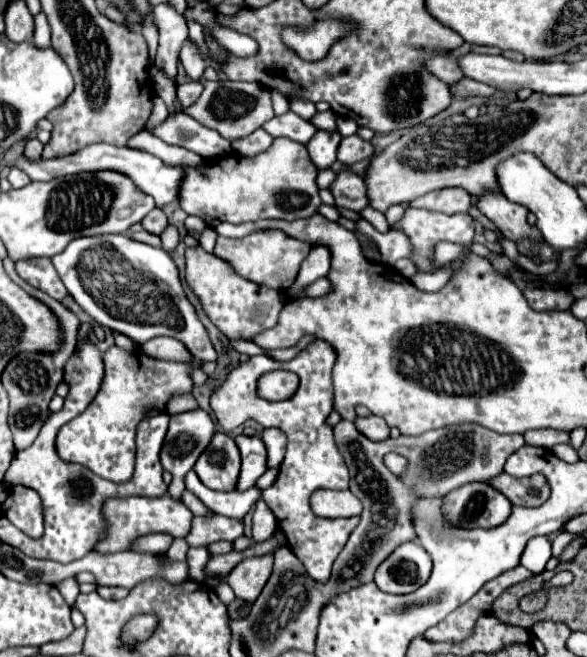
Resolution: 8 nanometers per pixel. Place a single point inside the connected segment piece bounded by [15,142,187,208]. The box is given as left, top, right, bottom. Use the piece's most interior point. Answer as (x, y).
(163, 182)

